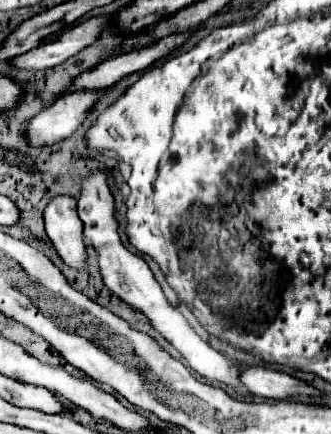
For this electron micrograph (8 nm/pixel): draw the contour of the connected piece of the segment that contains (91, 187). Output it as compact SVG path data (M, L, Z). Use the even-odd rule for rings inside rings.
M92 171L82 181L82 193L80 193L80 199L78 199L78 215L84 223L84 235L90 239L90 243L98 251L100 273L104 277L104 285L114 295L118 295L124 303L128 303L136 311L142 311L150 319L154 329L186 359L190 369L194 369L198 375L206 377L206 379L212 379L212 381L218 381L218 383L226 385L226 389L232 391L238 397L252 399L254 395L240 381L240 371L242 369L236 363L232 363L224 353L212 349L200 335L194 333L194 329L178 313L178 309L172 307L166 301L160 285L154 281L154 275L148 269L148 263L140 255L130 253L128 249L124 249L124 245L120 241L120 235L116 233L118 223L116 223L116 217L114 217L114 199L112 199L112 193L108 189L104 171Z

